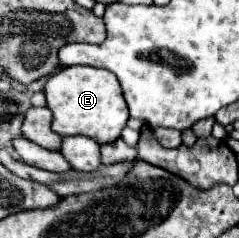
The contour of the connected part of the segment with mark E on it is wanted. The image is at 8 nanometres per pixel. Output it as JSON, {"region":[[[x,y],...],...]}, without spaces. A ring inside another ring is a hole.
{"region":[[[86,65],[64,67],[48,79],[44,87],[44,95],[46,95],[48,109],[54,115],[52,129],[62,137],[86,135],[98,141],[100,145],[106,145],[120,137],[130,117],[118,79],[114,73],[106,69],[86,67]]]}

